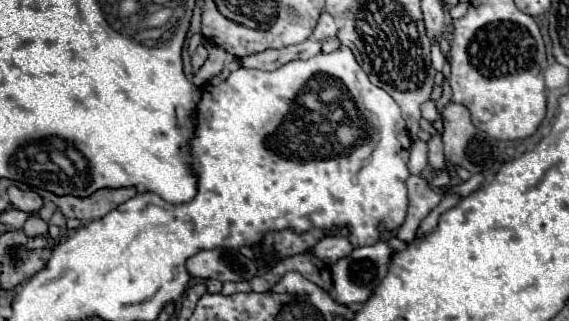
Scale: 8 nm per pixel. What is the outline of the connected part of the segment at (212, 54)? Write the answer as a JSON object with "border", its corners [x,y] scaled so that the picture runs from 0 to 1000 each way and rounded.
{"border":[[[362,137],[362,156],[366,156],[366,187],[359,193],[359,206],[341,231],[341,262],[344,268],[355,268],[359,255],[366,255],[369,243],[383,237],[401,187],[401,168],[387,150],[387,143],[376,143],[376,137]]]}

